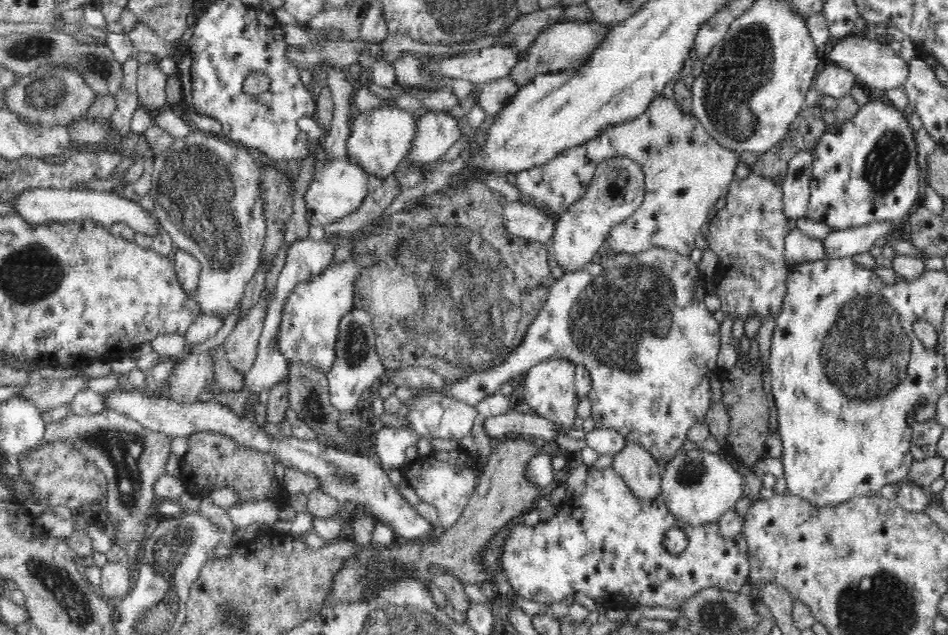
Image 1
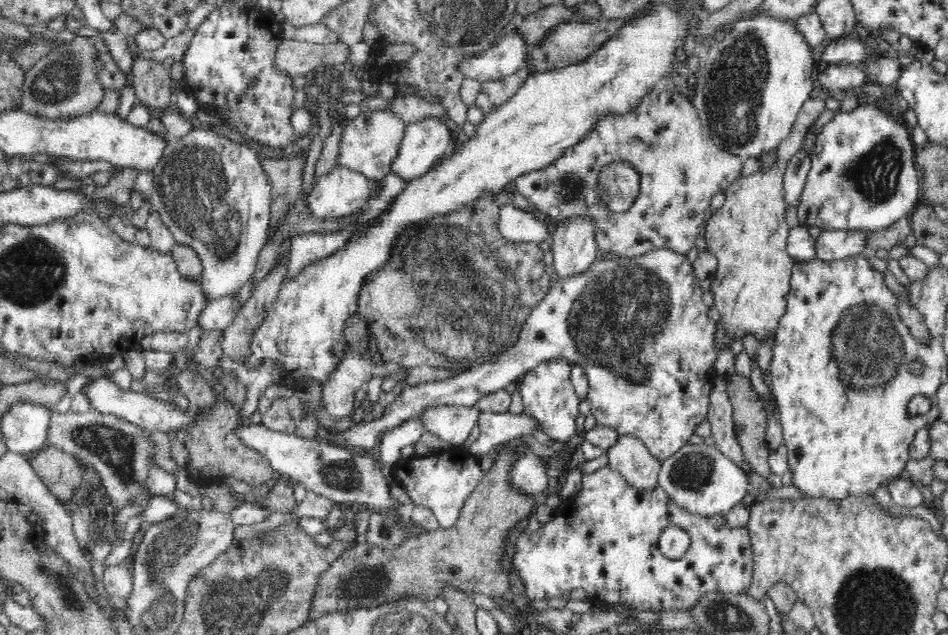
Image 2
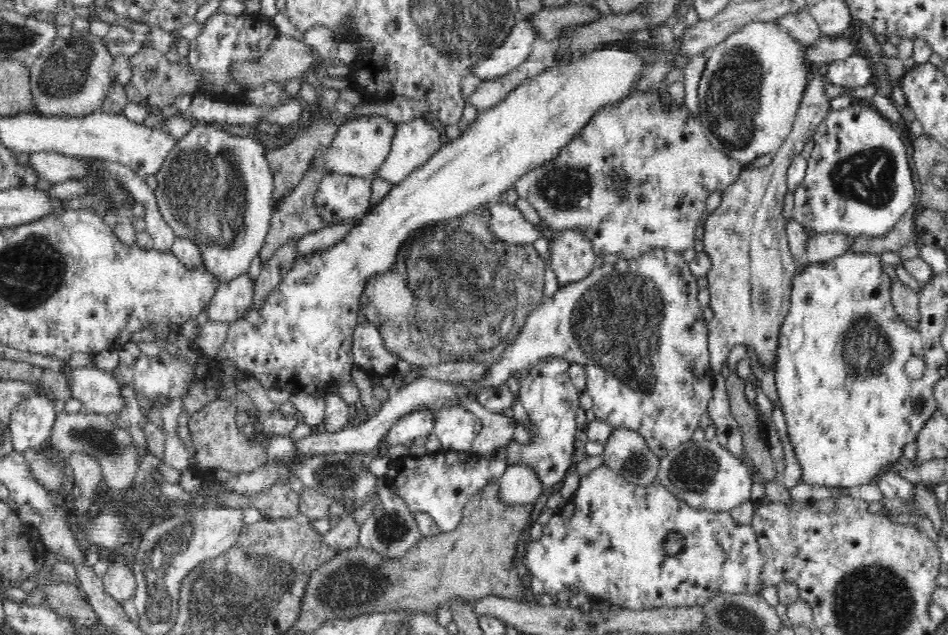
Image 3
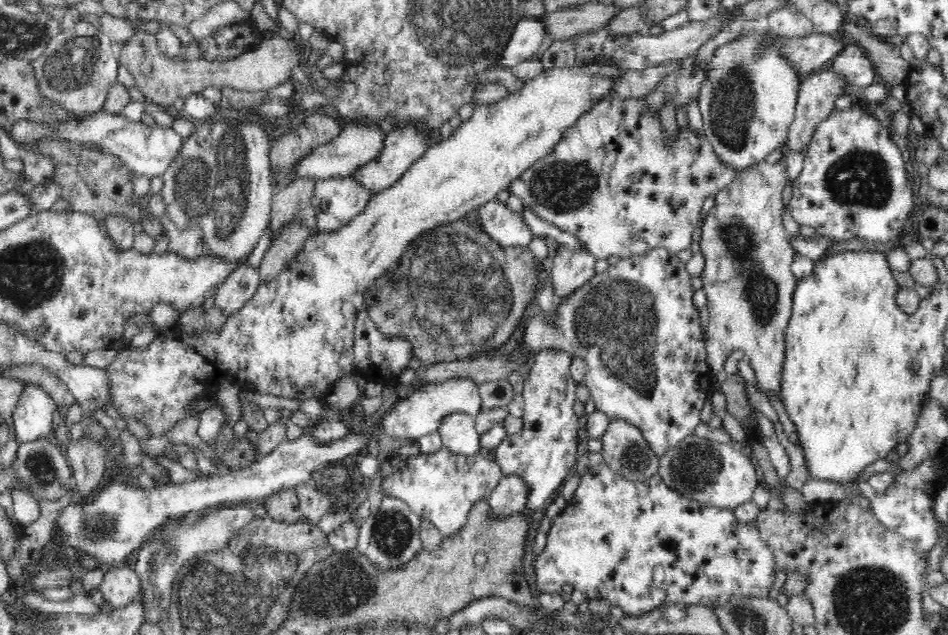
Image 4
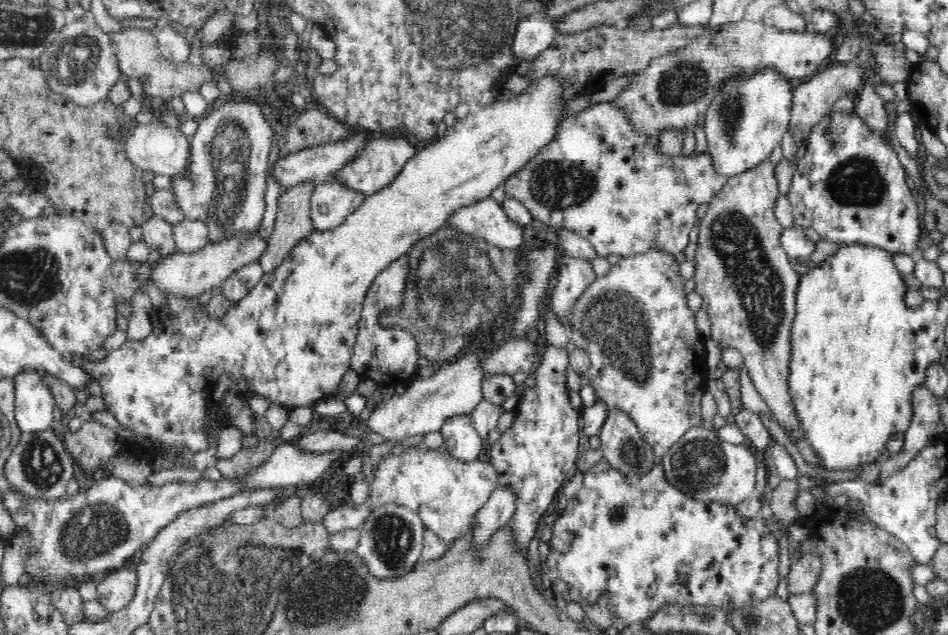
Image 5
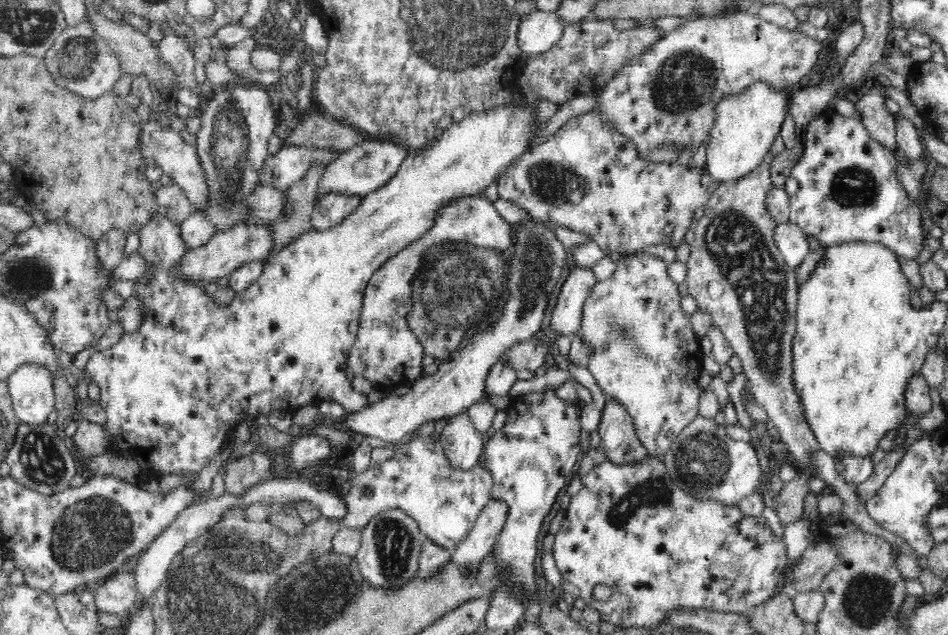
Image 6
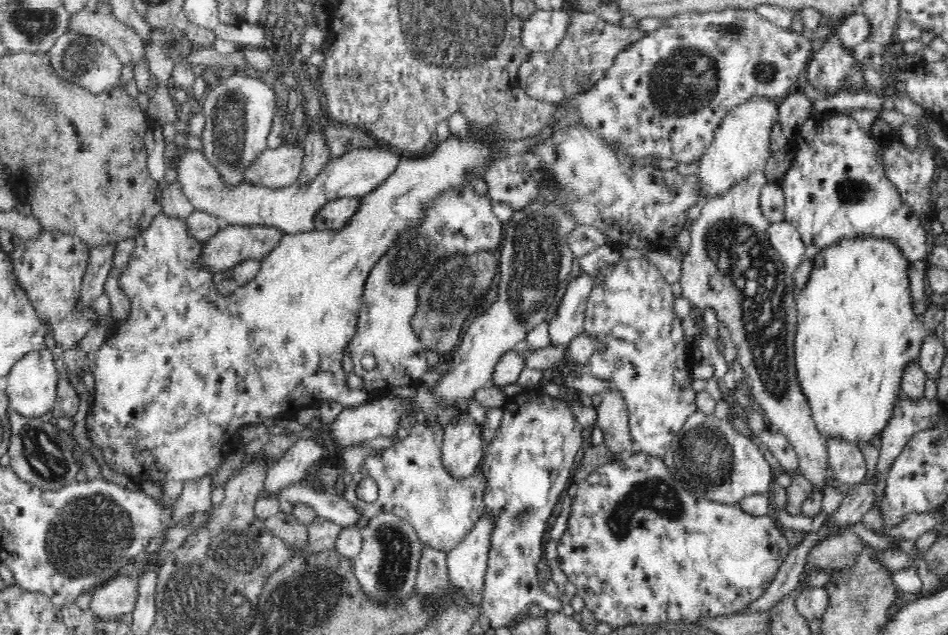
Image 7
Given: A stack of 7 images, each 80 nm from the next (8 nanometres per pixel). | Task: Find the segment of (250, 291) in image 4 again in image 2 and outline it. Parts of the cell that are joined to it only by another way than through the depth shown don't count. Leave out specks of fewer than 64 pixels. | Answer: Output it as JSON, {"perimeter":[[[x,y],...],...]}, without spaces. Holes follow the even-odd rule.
{"perimeter":[[[239,290],[231,295],[220,295],[210,299],[203,308],[198,320],[201,330],[225,329],[234,322],[235,316],[242,308]]]}

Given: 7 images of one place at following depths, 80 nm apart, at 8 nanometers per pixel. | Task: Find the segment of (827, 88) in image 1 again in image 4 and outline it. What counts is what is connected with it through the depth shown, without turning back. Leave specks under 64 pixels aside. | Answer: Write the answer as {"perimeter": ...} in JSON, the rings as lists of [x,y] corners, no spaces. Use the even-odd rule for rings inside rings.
{"perimeter":[[[848,40],[844,50],[834,58],[832,69],[840,71],[848,77],[848,82],[856,86],[870,86],[875,75],[872,62],[865,57],[863,48]]]}

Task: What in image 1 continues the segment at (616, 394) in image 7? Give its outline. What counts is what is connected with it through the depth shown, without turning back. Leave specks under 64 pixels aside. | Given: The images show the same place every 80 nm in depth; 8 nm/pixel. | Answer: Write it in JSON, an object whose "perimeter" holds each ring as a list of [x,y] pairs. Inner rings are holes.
{"perimeter":[[[626,440],[625,445],[614,454],[611,467],[614,471],[627,483],[633,492],[643,500],[654,500],[656,496],[661,495],[661,472],[663,468],[661,463],[649,454],[640,443],[636,441]]]}

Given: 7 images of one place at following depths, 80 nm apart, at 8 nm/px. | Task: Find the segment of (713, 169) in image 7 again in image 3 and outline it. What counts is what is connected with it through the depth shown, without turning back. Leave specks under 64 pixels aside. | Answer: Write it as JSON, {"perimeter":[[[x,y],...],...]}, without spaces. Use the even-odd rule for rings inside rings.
{"perimeter":[[[750,22],[710,48],[697,93],[704,134],[714,148],[743,166],[776,153],[791,132],[807,80],[813,72],[805,65],[802,54],[804,46],[773,22]]]}

